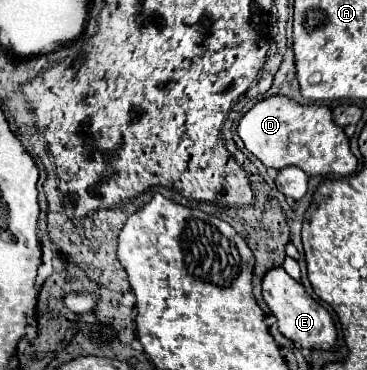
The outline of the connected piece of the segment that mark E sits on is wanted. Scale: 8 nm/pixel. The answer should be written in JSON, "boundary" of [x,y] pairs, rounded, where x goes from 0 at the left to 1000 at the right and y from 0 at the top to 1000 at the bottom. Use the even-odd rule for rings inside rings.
{"boundary":[[[741,724],[714,762],[714,800],[741,838],[741,849],[757,859],[757,892],[768,908],[812,930],[817,941],[839,946],[910,946],[916,941],[916,881],[905,870],[905,854],[894,838],[866,822],[856,805],[845,805],[828,784],[828,773],[807,757],[796,757],[774,724]]]}

